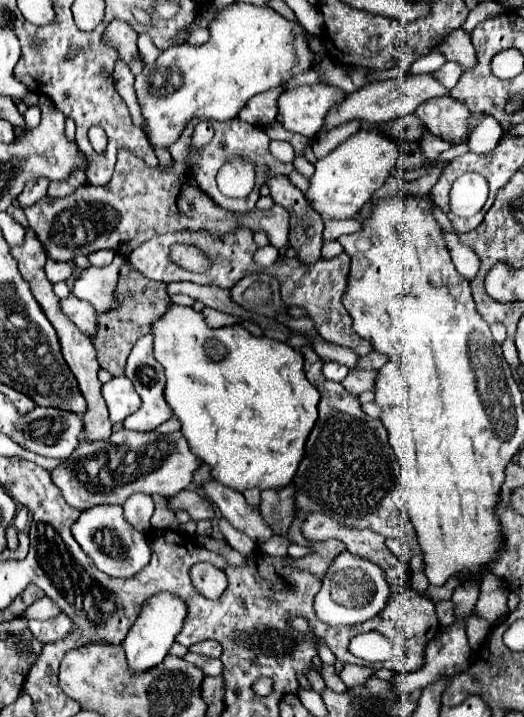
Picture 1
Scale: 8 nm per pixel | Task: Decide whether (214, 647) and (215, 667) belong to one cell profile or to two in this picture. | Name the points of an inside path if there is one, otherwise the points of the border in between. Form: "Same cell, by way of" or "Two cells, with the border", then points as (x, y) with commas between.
Two cells, with the border (189, 652), (197, 653), (198, 655), (204, 655), (205, 657), (212, 657), (213, 659), (220, 658)

